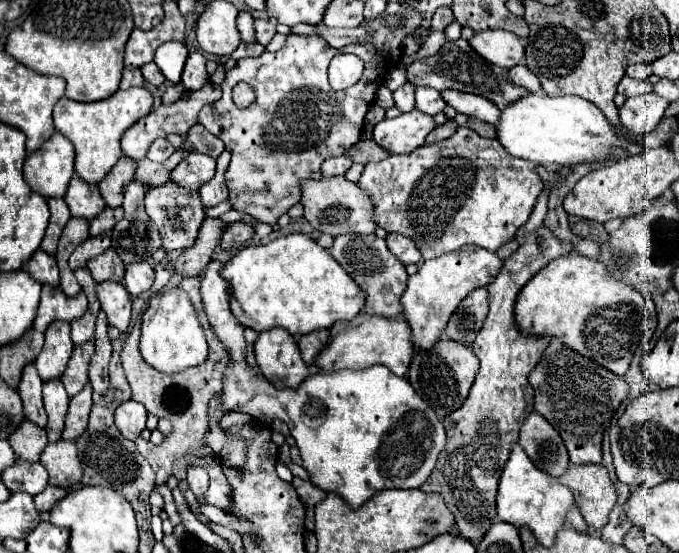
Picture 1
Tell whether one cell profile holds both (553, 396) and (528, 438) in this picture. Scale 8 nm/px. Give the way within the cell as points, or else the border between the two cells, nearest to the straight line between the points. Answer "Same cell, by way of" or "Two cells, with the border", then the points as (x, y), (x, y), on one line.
Two cells, with the border (534, 410), (539, 415), (543, 415), (563, 438), (563, 443), (566, 445), (567, 453), (570, 457), (570, 464)

